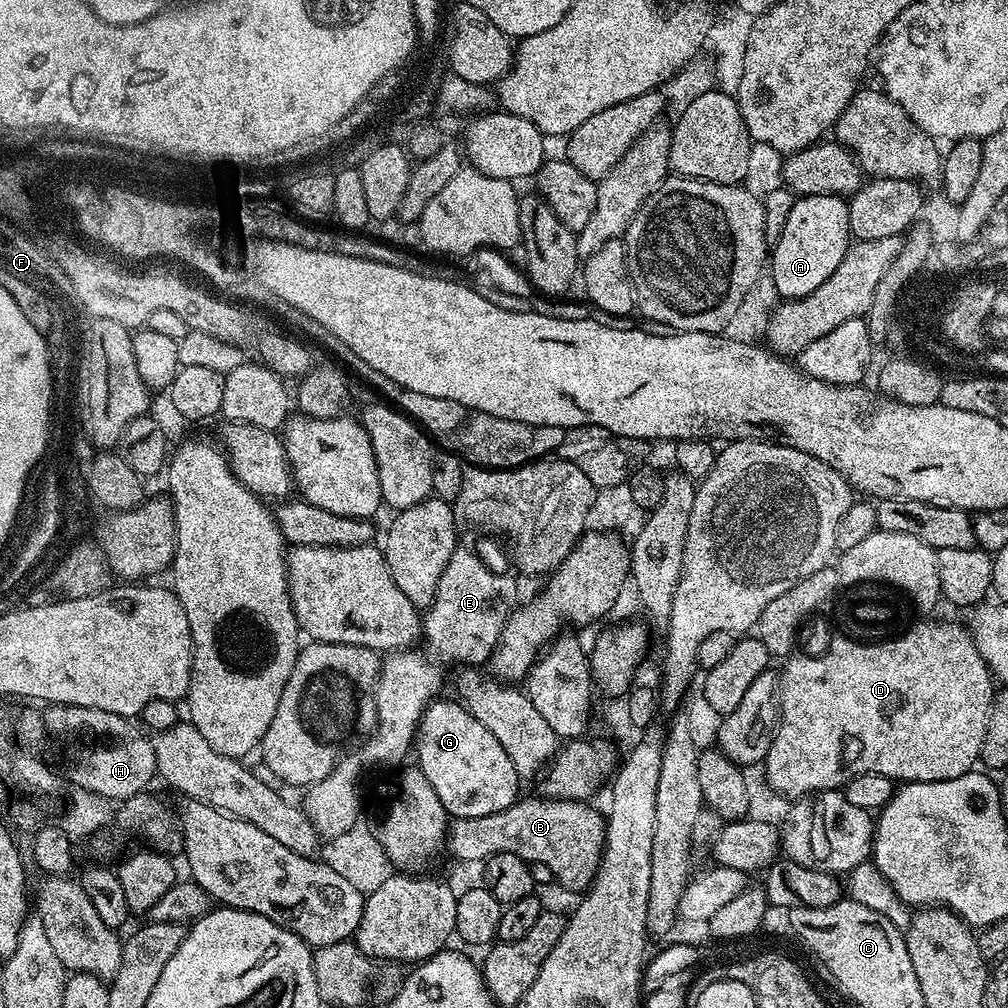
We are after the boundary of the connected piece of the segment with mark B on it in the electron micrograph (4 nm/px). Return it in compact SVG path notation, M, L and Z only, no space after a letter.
M525 798L517 799L516 803L510 805L506 810L498 810L494 814L482 814L478 818L456 818L451 821L448 835L446 837L446 848L453 852L460 860L477 860L483 862L489 860L494 854L518 854L518 858L528 861L529 864L541 864L548 867L552 871L553 881L558 885L561 884L564 888L569 888L577 894L583 893L585 890L592 887L596 879L596 871L600 868L600 862L604 854L604 829L606 827L605 817L596 808L591 808L591 803L583 800L549 800L547 798L535 798L536 800L524 800Z

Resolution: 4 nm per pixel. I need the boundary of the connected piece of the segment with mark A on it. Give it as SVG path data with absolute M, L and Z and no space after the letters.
M801 196L786 217L786 226L770 252L770 275L784 300L806 298L838 270L853 239L848 200L842 196Z

